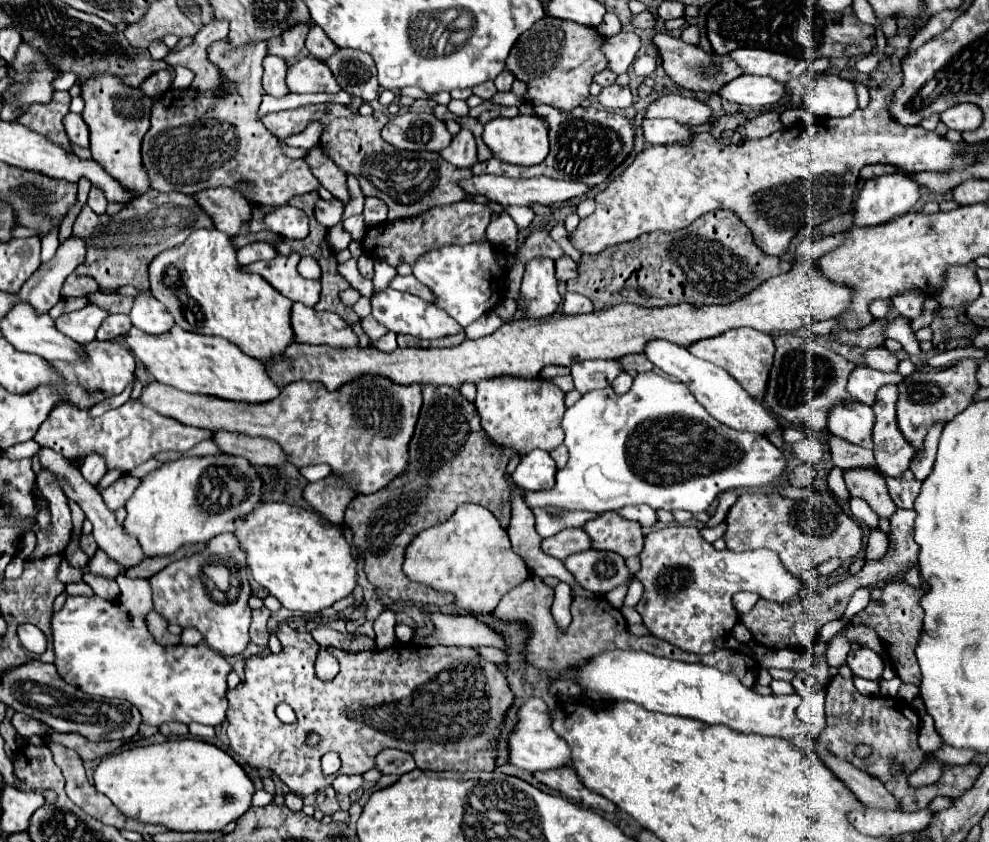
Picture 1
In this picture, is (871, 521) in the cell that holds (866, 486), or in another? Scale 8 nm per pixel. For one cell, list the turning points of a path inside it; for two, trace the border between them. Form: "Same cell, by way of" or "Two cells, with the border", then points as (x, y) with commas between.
Two cells, with the border (851, 498), (861, 497), (862, 499), (865, 499), (870, 504), (870, 507), (872, 507), (872, 509), (876, 512), (876, 515), (878, 515), (879, 518)

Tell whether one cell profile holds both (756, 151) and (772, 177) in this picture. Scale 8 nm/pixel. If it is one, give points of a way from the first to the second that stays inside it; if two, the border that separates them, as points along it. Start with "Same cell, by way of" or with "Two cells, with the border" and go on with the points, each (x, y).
Same cell, by way of (765, 167), (774, 175)

